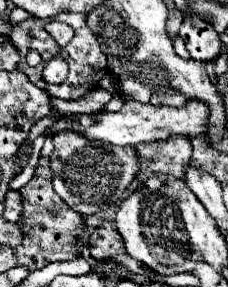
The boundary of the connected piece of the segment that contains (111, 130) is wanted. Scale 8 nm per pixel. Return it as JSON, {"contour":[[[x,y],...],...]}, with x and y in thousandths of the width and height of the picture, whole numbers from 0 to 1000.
{"contour":[[[557,348],[522,390],[443,390],[417,439],[364,453],[338,432],[303,439],[311,453],[390,467],[390,481],[425,481],[452,495],[487,495],[513,509],[601,509],[601,502],[671,502],[671,495],[724,495],[759,467],[803,474],[873,474],[908,460],[917,432],[917,369],[882,348],[820,348],[811,369],[759,376],[759,369],[671,369],[671,362],[618,362],[592,348]]]}

